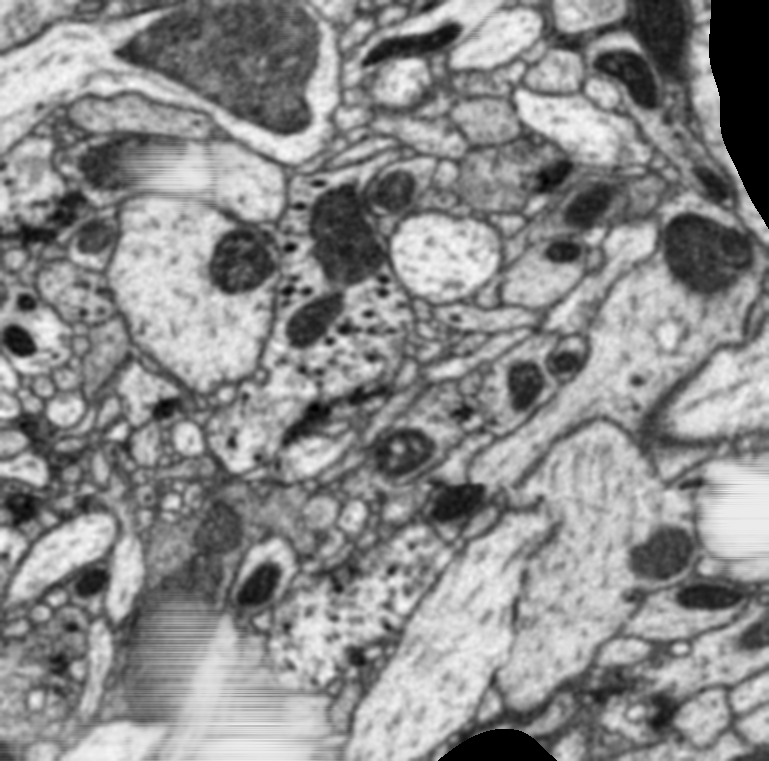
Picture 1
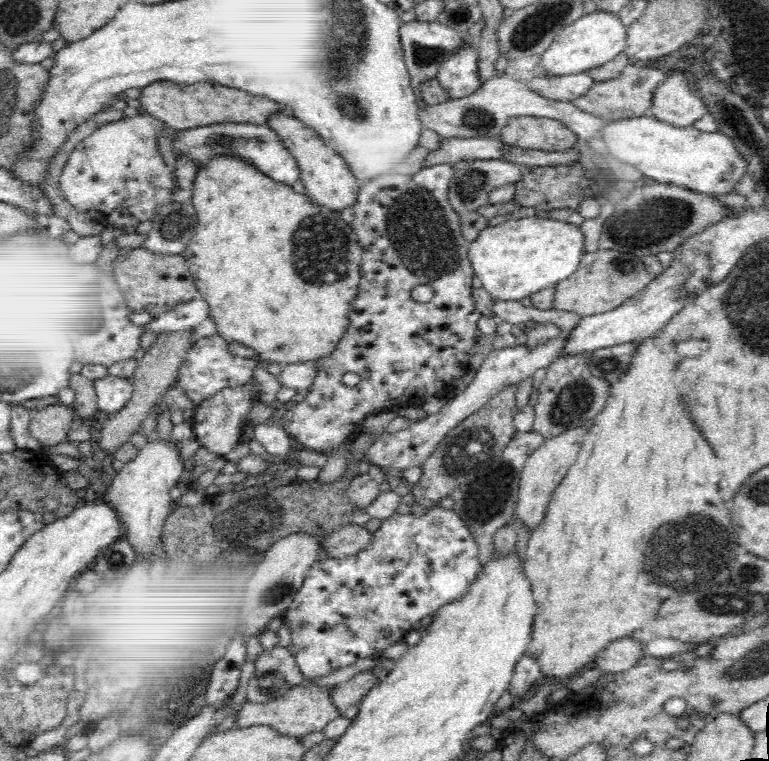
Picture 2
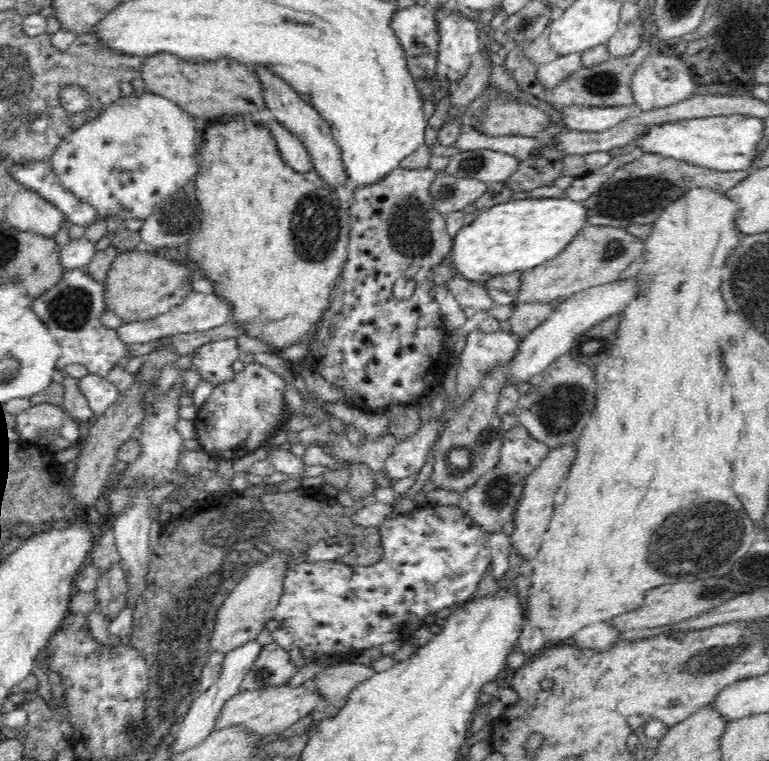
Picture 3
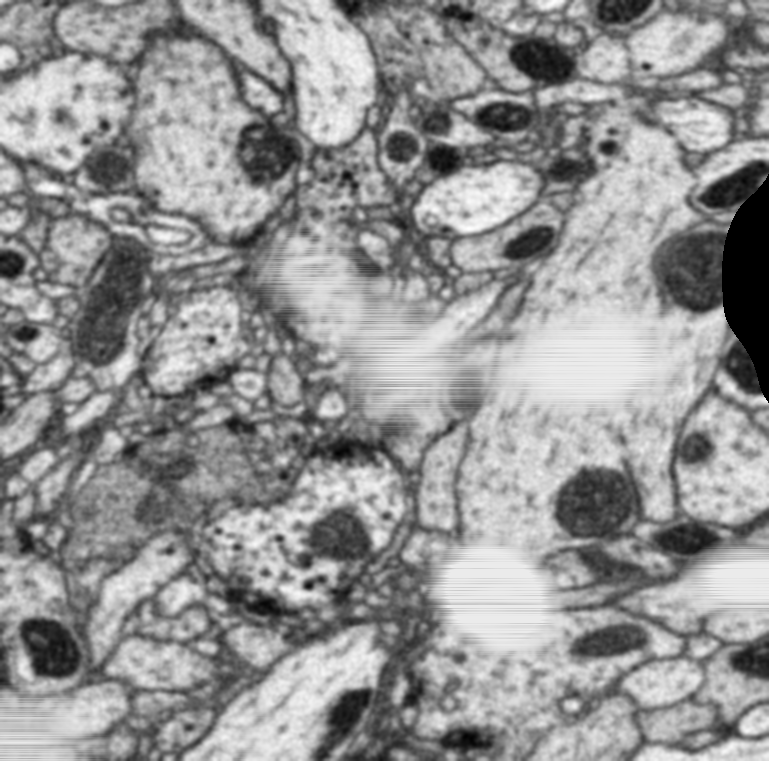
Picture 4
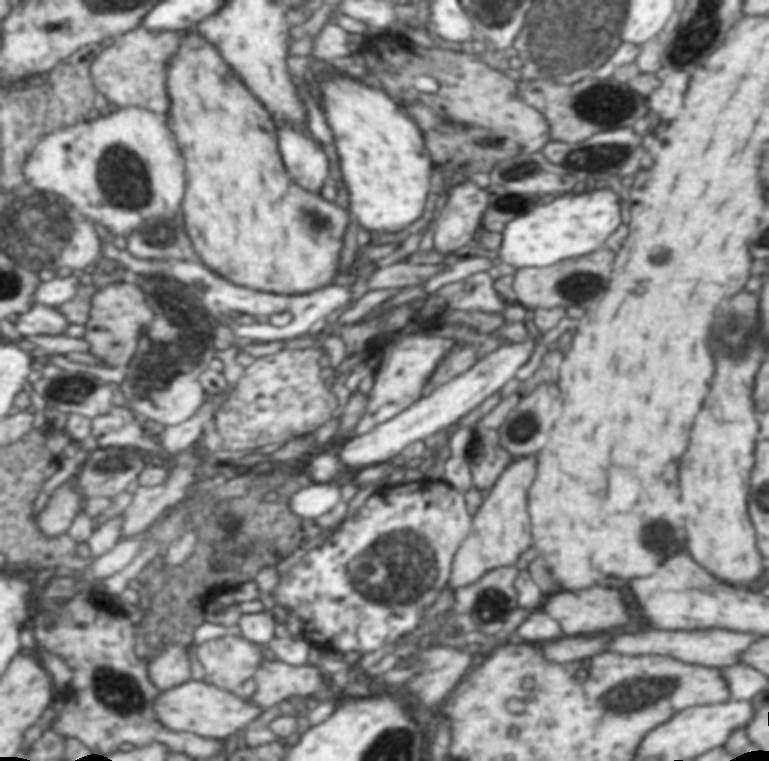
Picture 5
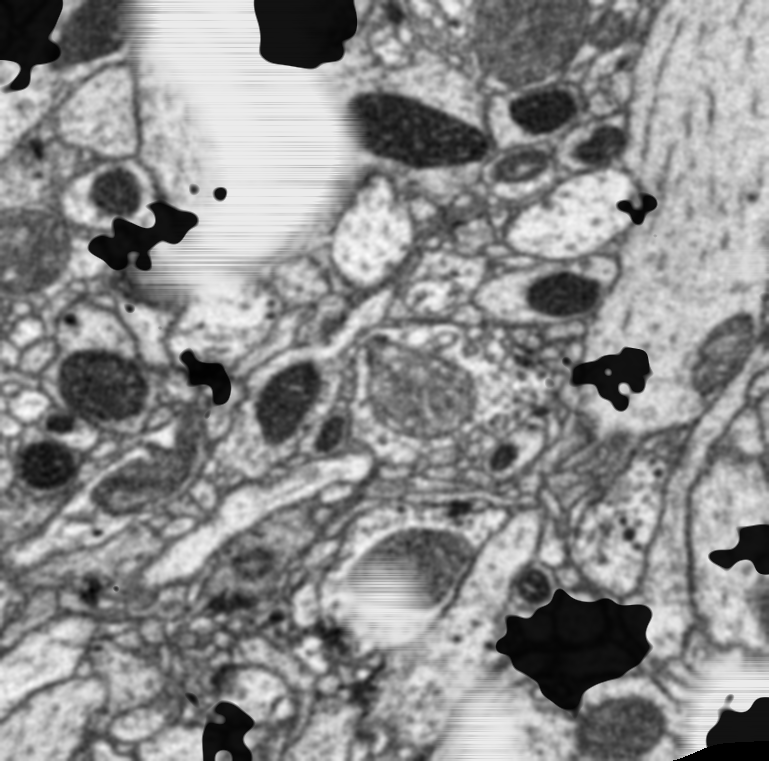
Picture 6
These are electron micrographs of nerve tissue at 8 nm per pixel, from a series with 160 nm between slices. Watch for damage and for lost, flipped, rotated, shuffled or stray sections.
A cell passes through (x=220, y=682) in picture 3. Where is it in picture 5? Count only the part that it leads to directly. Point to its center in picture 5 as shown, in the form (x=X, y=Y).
(x=260, y=628)

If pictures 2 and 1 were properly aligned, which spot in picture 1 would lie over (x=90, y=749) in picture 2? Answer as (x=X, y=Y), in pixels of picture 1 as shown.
(x=63, y=751)

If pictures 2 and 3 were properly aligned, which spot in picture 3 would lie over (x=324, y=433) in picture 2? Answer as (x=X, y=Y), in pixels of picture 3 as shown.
(x=325, y=443)

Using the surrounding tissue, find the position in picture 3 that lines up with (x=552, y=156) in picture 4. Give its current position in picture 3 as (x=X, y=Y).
(x=609, y=178)

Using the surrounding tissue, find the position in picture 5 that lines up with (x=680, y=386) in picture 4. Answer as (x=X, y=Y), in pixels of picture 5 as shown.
(x=736, y=450)

